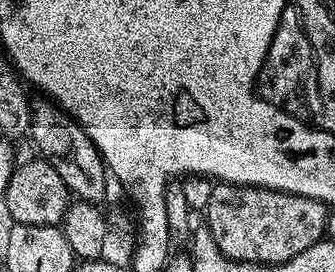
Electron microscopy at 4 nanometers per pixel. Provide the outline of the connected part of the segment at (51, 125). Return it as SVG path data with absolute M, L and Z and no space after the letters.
M44 96L34 97L30 101L30 139L33 138L36 150L67 185L70 195L78 201L102 205L107 196L109 173L101 154L85 130L72 117L57 106L52 99Z

